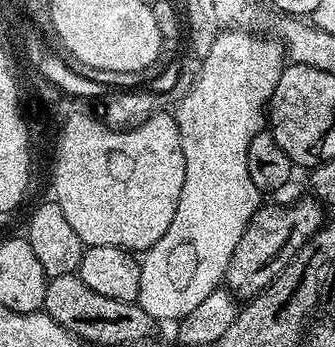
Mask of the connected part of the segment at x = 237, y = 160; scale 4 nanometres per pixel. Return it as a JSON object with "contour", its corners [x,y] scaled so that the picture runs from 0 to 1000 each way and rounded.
{"contour":[[[663,86],[642,101],[621,156],[600,164],[603,210],[528,291],[525,343],[555,481],[549,548],[537,548],[537,582],[525,617],[513,617],[513,643],[490,663],[490,686],[418,738],[424,775],[409,873],[463,928],[543,922],[654,830],[672,810],[704,697],[716,697],[740,640],[776,597],[770,539],[740,504],[740,409],[797,366],[800,303],[848,193],[848,141],[827,112],[710,89],[722,86]]]}

